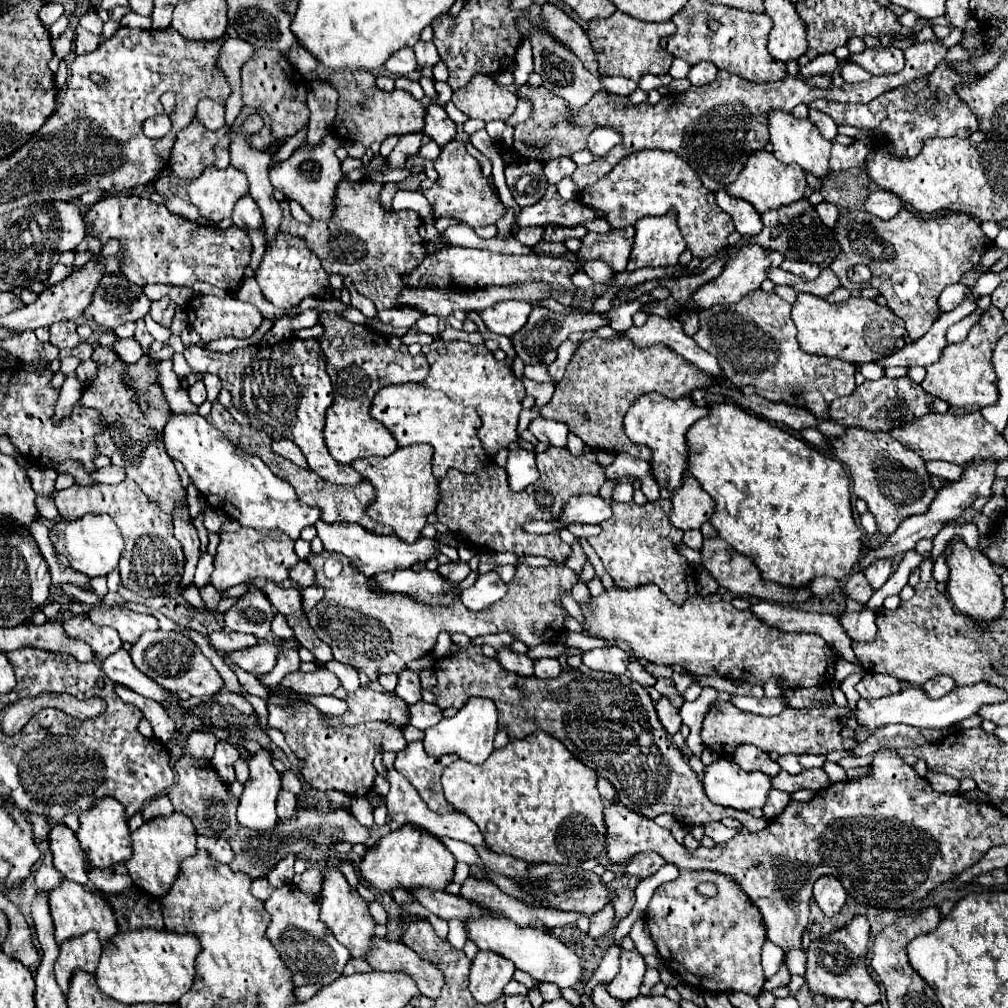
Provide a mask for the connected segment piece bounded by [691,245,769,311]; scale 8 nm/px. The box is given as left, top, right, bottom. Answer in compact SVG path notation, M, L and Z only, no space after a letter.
M745 245L745 247L741 247L739 253L735 255L735 259L729 261L723 267L723 273L717 279L701 285L691 295L691 301L695 303L697 311L705 311L705 309L709 309L713 305L733 305L733 303L739 303L747 293L759 289L761 283L763 283L763 279L767 279L767 275L765 275L765 271L769 269L767 253L769 251L763 249L763 247L759 247L759 245Z

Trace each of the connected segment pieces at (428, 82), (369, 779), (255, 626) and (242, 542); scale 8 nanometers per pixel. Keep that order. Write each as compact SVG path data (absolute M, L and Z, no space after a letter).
M425 66L424 69L421 70L422 78L419 81L425 96L429 98L434 98L436 96L432 69L433 66Z
M273 699L269 703L269 725L283 731L287 745L291 751L303 761L299 773L303 779L317 791L337 789L351 797L367 797L373 789L375 753L381 751L403 751L407 741L403 739L403 731L389 723L361 723L357 727L341 727L341 731L329 731L329 727L321 727L321 711L309 707L309 703L295 703L295 709L287 709L287 703L281 699Z
M251 589L251 593L239 597L237 605L225 613L225 625L231 631L251 633L261 641L269 637L271 621L273 607L259 589Z
M241 529L237 533L223 533L221 543L215 555L215 571L213 571L213 587L217 591L227 591L237 583L247 579L263 577L275 583L281 583L289 577L289 569L299 563L299 557L293 549L293 541L281 531L257 531L257 529Z

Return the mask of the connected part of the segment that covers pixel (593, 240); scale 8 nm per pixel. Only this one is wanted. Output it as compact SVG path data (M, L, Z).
M633 227L611 229L607 233L587 233L577 253L579 261L601 259L609 263L615 271L625 271L633 247L633 235L635 235Z

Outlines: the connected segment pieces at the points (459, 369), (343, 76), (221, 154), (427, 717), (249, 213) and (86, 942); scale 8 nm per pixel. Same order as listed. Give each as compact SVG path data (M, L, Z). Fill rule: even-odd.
M465 341L447 343L447 353L441 355L433 365L429 375L421 381L429 389L443 391L449 399L471 405L477 409L483 425L479 429L479 441L489 455L505 449L509 443L517 441L517 423L521 413L521 401L525 397L525 387L517 379L505 361L497 361L495 355L485 345L471 345Z
M333 71L329 81L339 91L339 105L337 105L337 119L333 125L333 133L345 139L363 141L365 147L371 143L381 143L389 135L405 135L405 133L421 133L425 127L425 111L411 93L395 89L393 93L383 93L375 87L375 77L367 71ZM359 103L365 103L361 107Z
M193 119L177 133L169 169L175 177L187 181L197 179L209 165L225 169L229 165L229 141L229 125L223 125L217 131L207 131Z
M425 701L415 703L415 705L409 705L409 713L411 713L411 721L409 721L409 723L411 723L413 727L421 729L421 731L433 727L435 723L439 723L439 721L443 719L441 709L439 709L437 705L425 703Z
M245 195L245 199L241 199L235 205L231 219L233 219L233 225L243 231L261 229L261 211L257 211L257 205L249 195Z
M93 931L89 935L81 935L81 939L73 939L73 943L61 945L61 955L55 963L55 977L63 995L69 993L69 981L75 971L83 969L91 975L95 973L101 951L101 943Z

